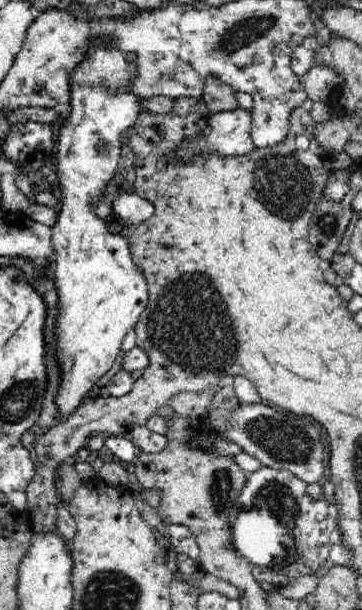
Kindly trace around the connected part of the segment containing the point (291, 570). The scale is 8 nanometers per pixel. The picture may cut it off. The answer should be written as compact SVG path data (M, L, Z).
M261 466L247 477L245 487L234 501L230 510L233 547L238 550L242 558L248 559L251 572L258 584L266 581L272 583L276 589L292 586L300 576L315 574L317 570L328 564L330 534L334 532L339 522L337 509L323 499L312 499L306 493L306 486L308 483L294 476L289 470Z

